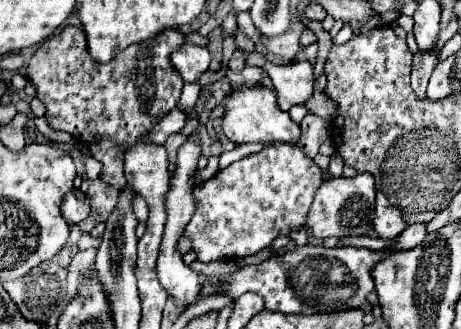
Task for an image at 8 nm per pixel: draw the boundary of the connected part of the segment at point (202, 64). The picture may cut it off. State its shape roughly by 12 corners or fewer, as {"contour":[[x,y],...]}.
{"contour":[[189,43],[171,55],[183,83],[197,83],[211,53]]}

